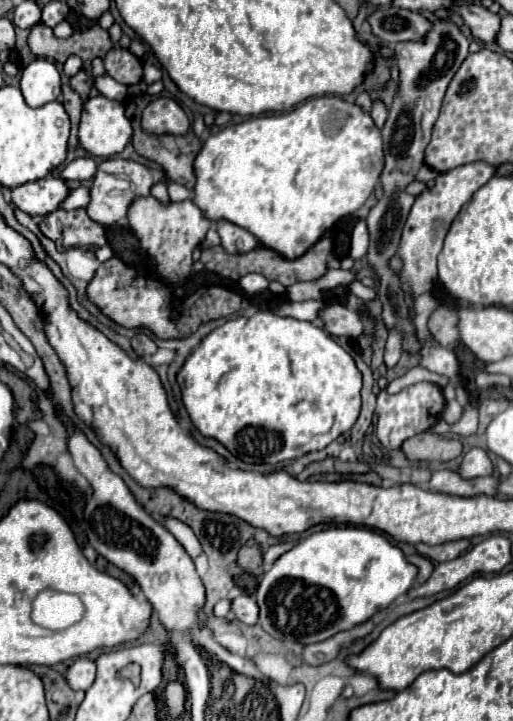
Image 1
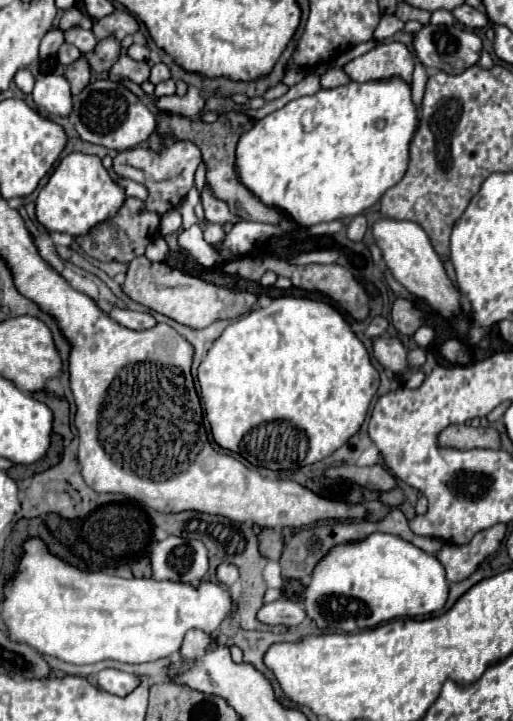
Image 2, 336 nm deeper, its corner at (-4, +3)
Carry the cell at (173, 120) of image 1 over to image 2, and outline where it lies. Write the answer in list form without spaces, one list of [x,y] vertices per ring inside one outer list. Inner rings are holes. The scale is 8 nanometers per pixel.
[[[173,142],[173,144],[165,146],[159,154],[153,150],[147,150],[147,148],[131,148],[131,150],[119,152],[113,158],[113,170],[123,178],[145,184],[149,190],[149,198],[145,200],[147,210],[157,212],[157,214],[165,214],[165,212],[177,208],[181,204],[183,196],[191,190],[193,176],[195,176],[199,162],[201,162],[201,152],[195,144]]]

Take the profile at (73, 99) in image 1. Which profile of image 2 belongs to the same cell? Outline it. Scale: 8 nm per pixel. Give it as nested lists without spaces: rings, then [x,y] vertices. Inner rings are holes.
[[[81,56],[79,60],[75,60],[75,64],[65,66],[65,78],[71,84],[71,92],[79,94],[89,84],[89,78],[91,78],[91,66],[89,66],[89,62]]]

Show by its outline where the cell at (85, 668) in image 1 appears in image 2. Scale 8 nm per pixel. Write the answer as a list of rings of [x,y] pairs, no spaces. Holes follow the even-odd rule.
[[[107,668],[107,670],[101,670],[101,672],[99,672],[97,684],[99,684],[103,690],[107,690],[109,694],[129,696],[129,694],[141,684],[141,678],[135,676],[135,674],[127,674],[127,672],[121,672],[121,670]]]

